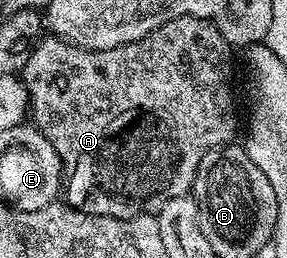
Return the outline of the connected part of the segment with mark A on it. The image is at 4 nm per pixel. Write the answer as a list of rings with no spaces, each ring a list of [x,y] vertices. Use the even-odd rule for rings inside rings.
[[[179,16],[138,38],[129,44],[106,50],[92,50],[78,48],[75,44],[59,38],[41,39],[35,45],[26,62],[22,73],[22,81],[28,92],[28,107],[30,120],[54,146],[54,150],[61,156],[61,162],[66,169],[66,187],[63,189],[63,199],[71,208],[82,210],[86,214],[95,216],[109,216],[119,220],[129,220],[135,216],[150,216],[159,213],[170,198],[187,196],[192,191],[192,183],[198,174],[198,162],[212,148],[222,148],[233,139],[236,132],[236,100],[232,97],[232,55],[233,49],[222,38],[212,20],[203,20],[193,16]]]

